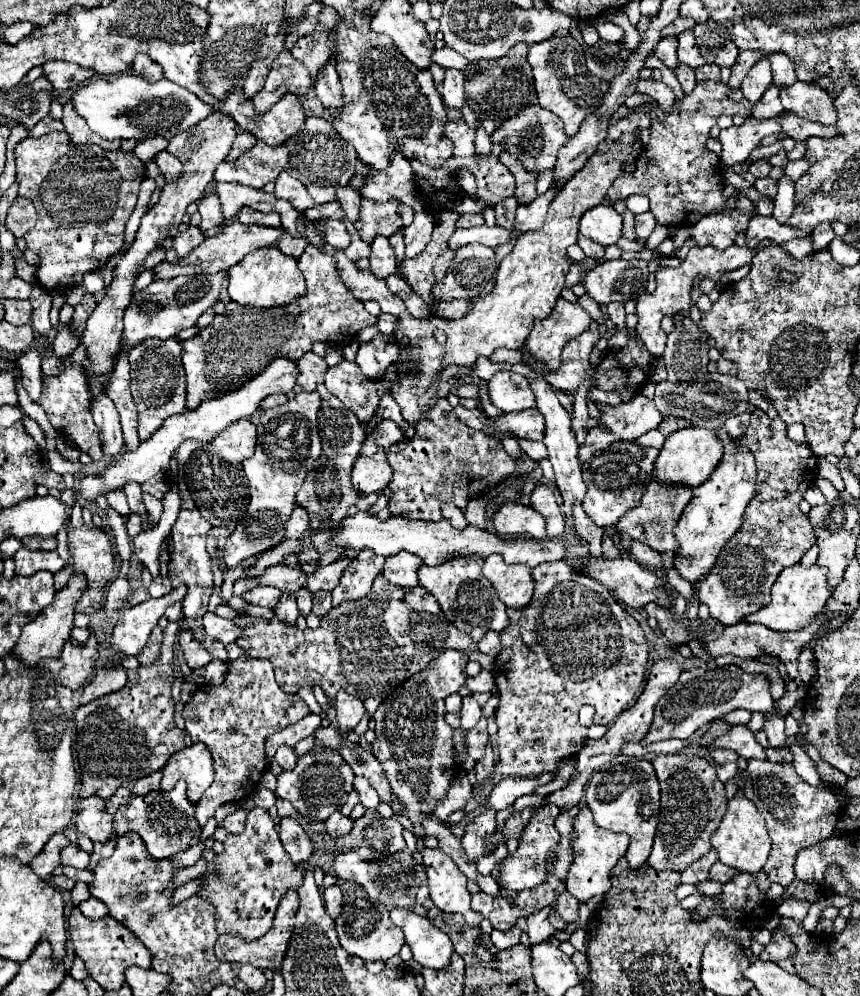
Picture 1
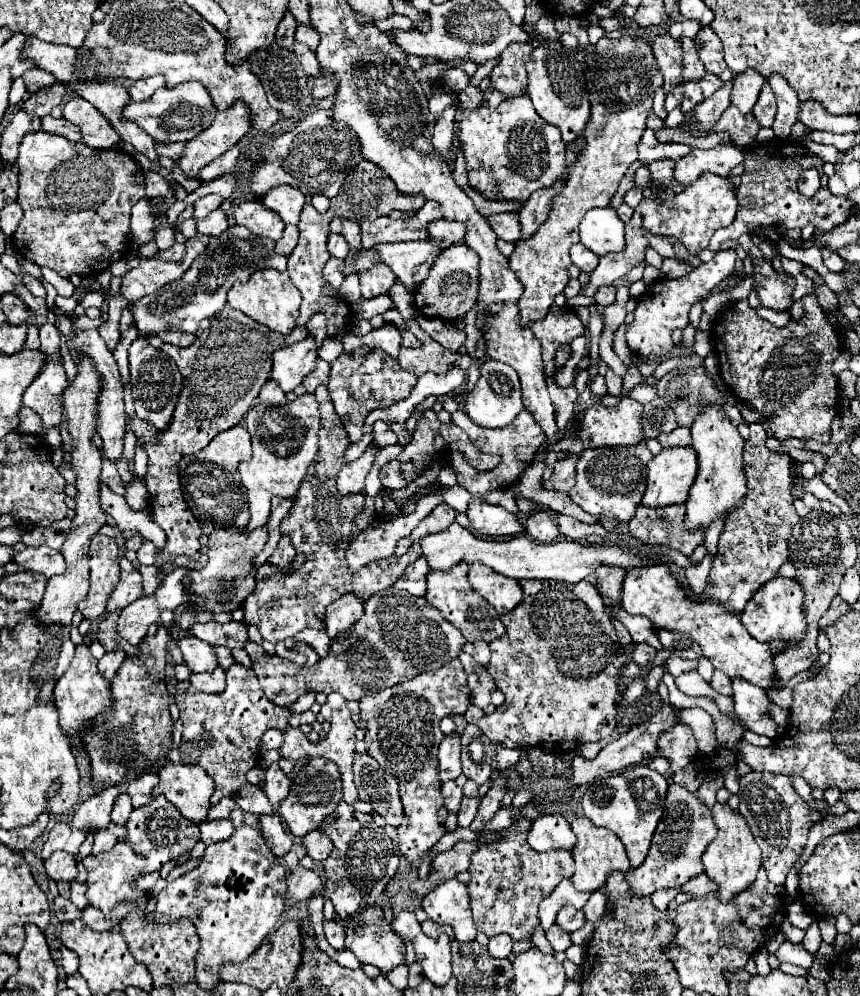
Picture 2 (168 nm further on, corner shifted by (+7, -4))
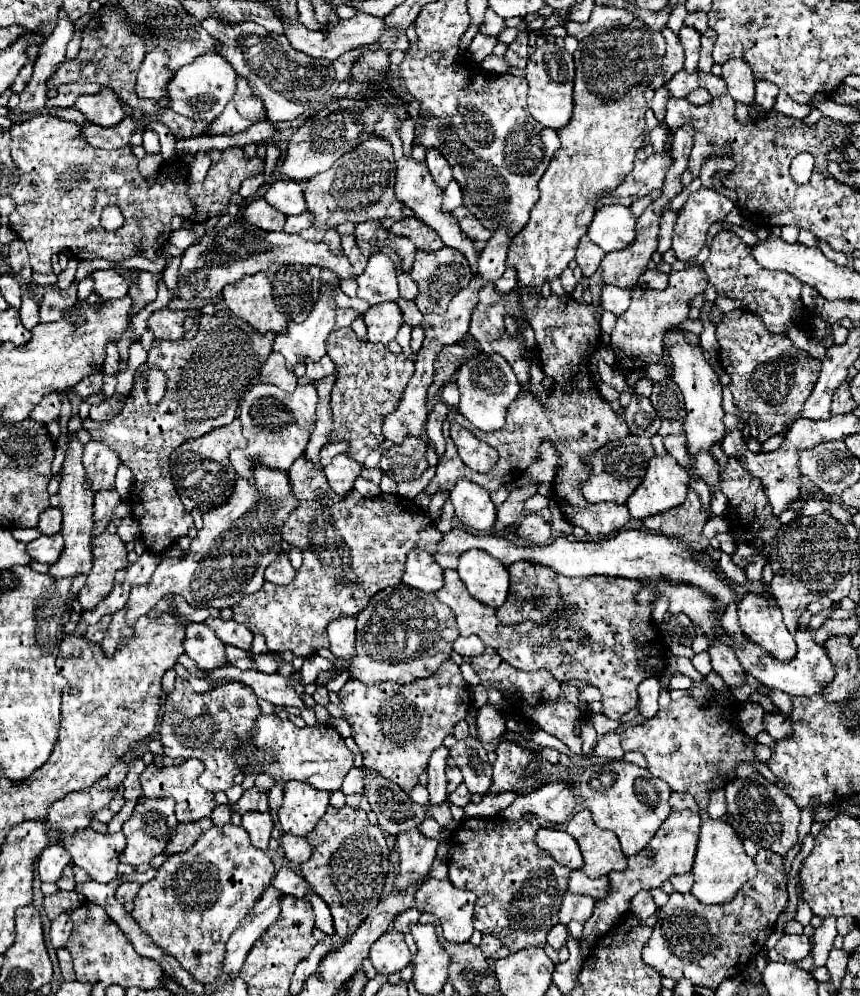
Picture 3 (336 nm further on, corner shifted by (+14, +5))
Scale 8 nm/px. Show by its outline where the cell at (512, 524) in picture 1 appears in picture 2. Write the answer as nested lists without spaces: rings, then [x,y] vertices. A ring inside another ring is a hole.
[[[473,499],[467,509],[471,527],[481,535],[495,535],[495,537],[507,537],[507,535],[521,535],[525,529],[515,513],[509,513],[503,507],[489,505],[481,499]]]

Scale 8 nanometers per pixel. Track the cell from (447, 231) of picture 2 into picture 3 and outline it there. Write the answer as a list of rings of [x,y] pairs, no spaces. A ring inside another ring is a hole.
[[[404,218],[404,220],[396,222],[390,228],[390,234],[408,236],[416,244],[416,250],[420,250],[420,252],[434,252],[444,246],[440,236],[428,224],[422,224],[422,220],[418,220],[418,218]]]

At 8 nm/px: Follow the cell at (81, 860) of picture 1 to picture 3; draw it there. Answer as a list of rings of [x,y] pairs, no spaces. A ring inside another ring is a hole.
[[[52,844],[50,848],[46,848],[46,852],[42,852],[40,862],[38,862],[38,874],[42,882],[52,882],[56,884],[62,878],[64,868],[70,864],[70,854],[60,846],[60,844]]]

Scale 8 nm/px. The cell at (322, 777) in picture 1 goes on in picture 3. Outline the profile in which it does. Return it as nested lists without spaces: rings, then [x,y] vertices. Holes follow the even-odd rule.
[[[294,780],[294,784],[288,784],[284,788],[284,802],[278,810],[282,830],[296,836],[306,836],[324,816],[328,800],[328,792],[310,788],[310,784]]]

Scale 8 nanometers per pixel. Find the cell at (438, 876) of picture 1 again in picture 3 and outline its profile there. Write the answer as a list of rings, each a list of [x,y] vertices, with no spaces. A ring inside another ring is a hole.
[[[426,880],[418,892],[416,892],[416,908],[420,912],[430,912],[440,920],[440,926],[444,930],[444,938],[448,942],[468,942],[474,926],[472,926],[472,914],[474,914],[474,902],[476,902],[476,894],[470,890],[458,890],[450,884],[450,880]]]

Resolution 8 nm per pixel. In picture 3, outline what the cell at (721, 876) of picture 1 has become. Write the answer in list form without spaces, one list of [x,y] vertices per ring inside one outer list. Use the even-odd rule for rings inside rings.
[[[682,874],[682,876],[672,876],[670,878],[670,882],[672,882],[672,886],[674,886],[674,890],[676,892],[690,892],[690,888],[692,888],[692,882],[694,882],[694,876],[690,876],[690,874]]]

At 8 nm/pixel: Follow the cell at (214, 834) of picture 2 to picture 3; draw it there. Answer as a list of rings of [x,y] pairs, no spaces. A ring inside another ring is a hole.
[[[210,818],[206,820],[196,820],[196,822],[188,822],[188,824],[178,824],[178,828],[174,830],[174,836],[170,838],[170,842],[166,844],[164,854],[176,854],[176,852],[186,852],[202,832],[206,832],[208,828],[212,828]]]

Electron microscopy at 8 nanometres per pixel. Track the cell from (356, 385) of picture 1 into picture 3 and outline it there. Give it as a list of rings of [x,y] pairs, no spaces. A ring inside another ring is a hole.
[[[338,328],[328,338],[328,356],[336,364],[338,382],[332,390],[332,414],[334,428],[330,442],[346,440],[348,456],[364,464],[366,456],[378,448],[386,438],[382,434],[382,422],[398,408],[402,392],[414,374],[414,362],[404,354],[392,354],[384,344],[362,342],[352,328]]]

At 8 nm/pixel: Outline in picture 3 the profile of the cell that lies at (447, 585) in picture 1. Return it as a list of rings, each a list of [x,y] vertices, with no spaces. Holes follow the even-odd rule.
[[[456,570],[444,572],[444,588],[436,592],[438,600],[444,602],[454,614],[458,622],[460,636],[476,634],[482,638],[482,642],[490,648],[494,648],[508,664],[512,664],[518,670],[550,670],[556,680],[560,682],[572,682],[582,680],[592,686],[596,686],[602,694],[602,714],[606,718],[618,720],[622,714],[630,712],[636,706],[636,688],[642,682],[642,676],[646,678],[660,678],[666,672],[666,658],[670,654],[668,646],[664,644],[664,638],[660,636],[658,628],[652,626],[652,608],[640,606],[636,602],[636,594],[642,588],[642,582],[636,580],[622,580],[612,576],[588,576],[588,578],[566,578],[558,574],[558,594],[562,598],[558,616],[548,620],[546,624],[536,624],[532,620],[526,620],[522,624],[504,626],[496,618],[496,610],[478,602],[472,598],[462,584]]]

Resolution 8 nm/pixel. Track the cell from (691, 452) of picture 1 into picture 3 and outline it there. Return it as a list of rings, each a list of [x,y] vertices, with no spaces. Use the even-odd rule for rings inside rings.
[[[670,454],[654,456],[642,484],[626,500],[632,518],[644,520],[680,506],[686,500],[688,480],[688,472]]]

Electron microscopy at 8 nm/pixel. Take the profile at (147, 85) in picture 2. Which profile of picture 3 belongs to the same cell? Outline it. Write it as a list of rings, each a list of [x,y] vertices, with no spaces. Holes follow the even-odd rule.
[[[152,48],[138,72],[136,82],[136,94],[140,98],[160,100],[166,96],[168,82],[174,78],[174,72],[168,68],[168,52],[162,48]]]

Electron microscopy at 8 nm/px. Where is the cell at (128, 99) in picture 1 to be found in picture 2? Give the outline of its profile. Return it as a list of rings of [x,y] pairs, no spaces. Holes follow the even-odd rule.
[[[187,81],[185,85],[179,85],[177,89],[161,87],[153,93],[151,99],[139,101],[139,103],[129,101],[123,107],[123,119],[137,123],[157,143],[189,141],[197,137],[201,131],[205,131],[213,123],[215,115],[217,115],[217,109],[213,109],[209,93],[203,89],[203,85],[197,85],[197,81]]]

